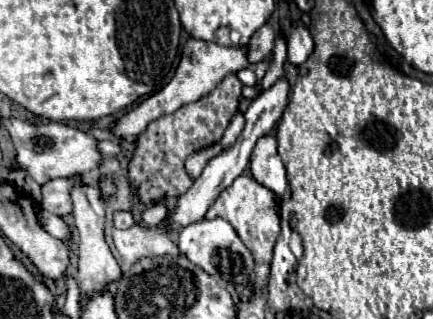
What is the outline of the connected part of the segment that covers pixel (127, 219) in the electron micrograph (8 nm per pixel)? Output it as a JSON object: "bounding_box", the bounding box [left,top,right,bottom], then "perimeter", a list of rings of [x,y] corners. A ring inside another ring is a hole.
{"bounding_box":[114,212,134,230],"perimeter":[[[116,212],[114,214],[114,228],[120,228],[120,230],[126,230],[134,224],[134,216],[130,212]]]}

